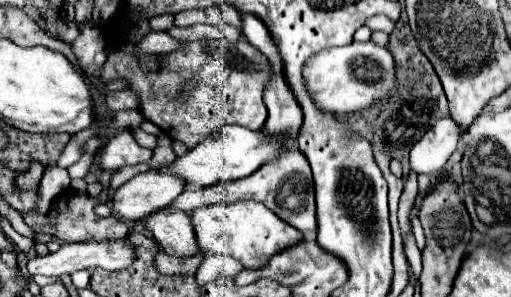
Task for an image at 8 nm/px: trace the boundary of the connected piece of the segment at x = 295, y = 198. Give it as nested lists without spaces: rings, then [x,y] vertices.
[[[295,147],[281,151],[273,161],[259,167],[249,177],[243,177],[237,181],[225,181],[219,185],[211,185],[207,189],[185,189],[171,207],[189,213],[191,209],[197,209],[203,205],[233,203],[239,199],[253,199],[253,201],[263,203],[277,217],[281,217],[285,223],[299,229],[307,237],[311,237],[311,235],[315,237],[315,233],[317,233],[317,207],[315,207],[315,185],[313,185],[311,165],[309,165],[307,157]]]

